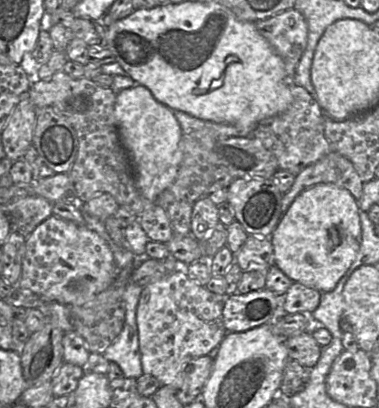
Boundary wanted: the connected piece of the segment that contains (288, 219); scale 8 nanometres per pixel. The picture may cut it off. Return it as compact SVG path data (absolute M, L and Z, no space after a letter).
M319 183L301 193L280 218L270 236L274 265L292 281L318 290L333 290L357 257L361 244L361 225L358 202L352 194L332 183Z

